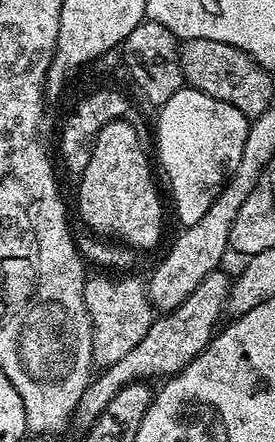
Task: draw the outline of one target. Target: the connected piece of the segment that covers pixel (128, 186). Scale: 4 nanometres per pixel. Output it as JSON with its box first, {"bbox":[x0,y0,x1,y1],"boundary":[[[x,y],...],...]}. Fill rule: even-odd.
{"bbox":[76,120,161,252],"boundary":[[[123,120],[103,125],[91,149],[91,161],[76,180],[77,211],[86,228],[138,252],[149,251],[161,239],[161,195],[145,156],[142,136]]]}

